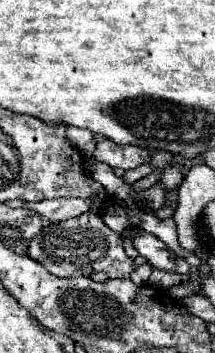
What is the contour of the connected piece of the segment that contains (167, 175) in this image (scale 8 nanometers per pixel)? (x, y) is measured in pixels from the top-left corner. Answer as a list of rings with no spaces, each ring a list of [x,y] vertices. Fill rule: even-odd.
[[[167,166],[167,168],[163,168],[163,176],[161,176],[161,184],[165,186],[165,190],[169,192],[169,190],[175,190],[175,188],[179,188],[179,184],[183,182],[183,174],[181,174],[181,170],[179,168],[175,168],[175,166]]]

